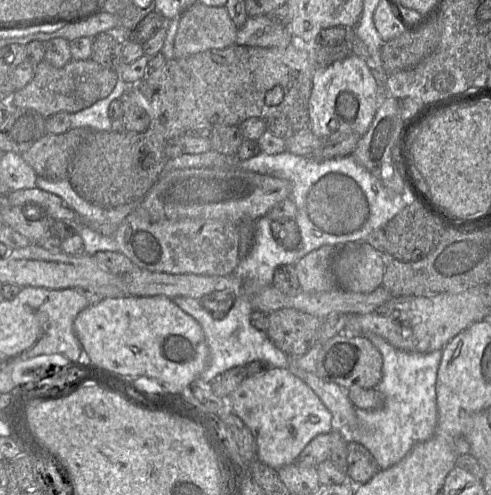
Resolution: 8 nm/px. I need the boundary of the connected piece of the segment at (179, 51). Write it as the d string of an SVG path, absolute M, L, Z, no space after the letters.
M198 1L179 16L174 57L231 46L236 43L238 29L224 6L208 6Z

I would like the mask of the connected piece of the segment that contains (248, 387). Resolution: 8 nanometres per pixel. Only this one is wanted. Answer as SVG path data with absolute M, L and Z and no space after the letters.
M270 367L264 374L247 376L230 394L230 404L256 439L257 459L275 470L295 462L314 437L337 427L321 399L288 368Z

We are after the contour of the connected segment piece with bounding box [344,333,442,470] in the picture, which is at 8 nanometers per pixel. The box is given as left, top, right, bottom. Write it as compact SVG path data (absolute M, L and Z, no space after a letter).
M377 334L363 335L380 351L383 358L382 378L374 388L384 395L385 402L376 410L356 409L357 428L344 432L349 440L365 446L380 470L384 470L398 463L416 443L427 441L434 434L438 418L436 379L442 350L408 352L395 348Z

